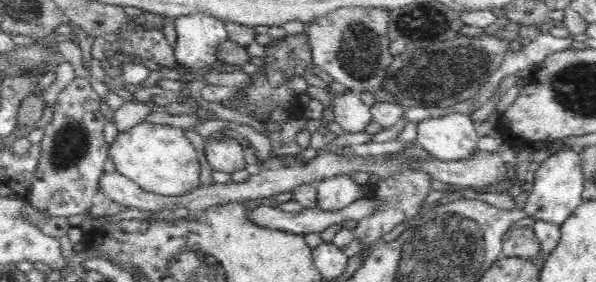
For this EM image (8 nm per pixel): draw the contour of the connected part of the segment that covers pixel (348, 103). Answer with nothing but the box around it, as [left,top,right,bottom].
[332,88,373,133]

